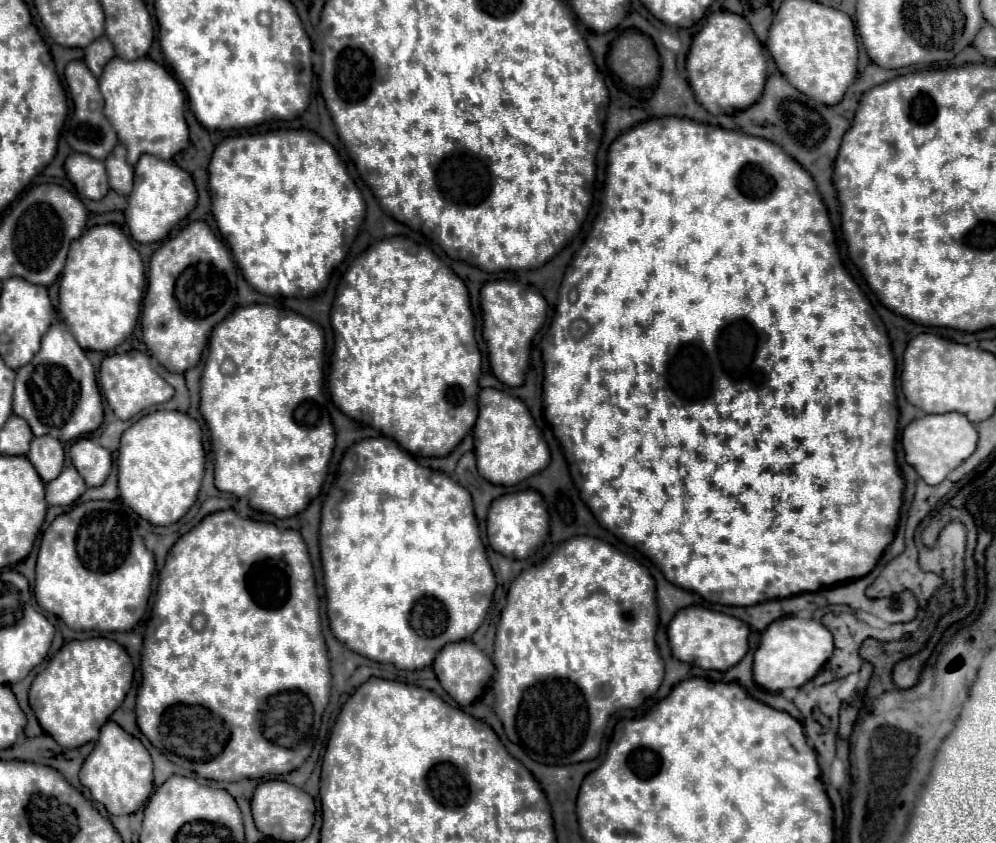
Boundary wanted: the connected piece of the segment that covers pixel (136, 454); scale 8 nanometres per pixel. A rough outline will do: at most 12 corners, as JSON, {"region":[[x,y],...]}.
{"region":[[154,411],[124,431],[120,499],[152,525],[196,503],[202,429]]}

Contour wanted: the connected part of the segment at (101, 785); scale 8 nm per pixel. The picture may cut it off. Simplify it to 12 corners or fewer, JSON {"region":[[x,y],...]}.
{"region":[[108,721],[80,783],[112,815],[154,791],[150,753]]}

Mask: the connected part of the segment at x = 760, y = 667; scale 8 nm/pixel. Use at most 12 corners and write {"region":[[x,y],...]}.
{"region":[[778,619],[754,653],[754,681],[802,687],[832,653],[820,621]]}

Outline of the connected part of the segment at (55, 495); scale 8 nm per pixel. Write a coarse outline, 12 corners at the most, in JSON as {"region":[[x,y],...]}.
{"region":[[74,467],[46,483],[48,505],[70,507],[86,491]]}

